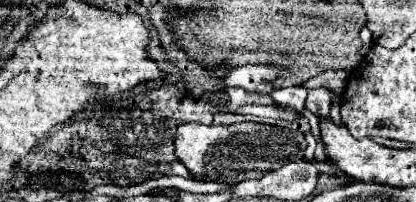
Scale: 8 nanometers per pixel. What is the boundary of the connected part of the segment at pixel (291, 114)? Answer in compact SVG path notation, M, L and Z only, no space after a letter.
M244 105L236 109L240 115L258 115L258 117L268 117L268 119L284 119L284 121L296 121L300 113L288 105Z

